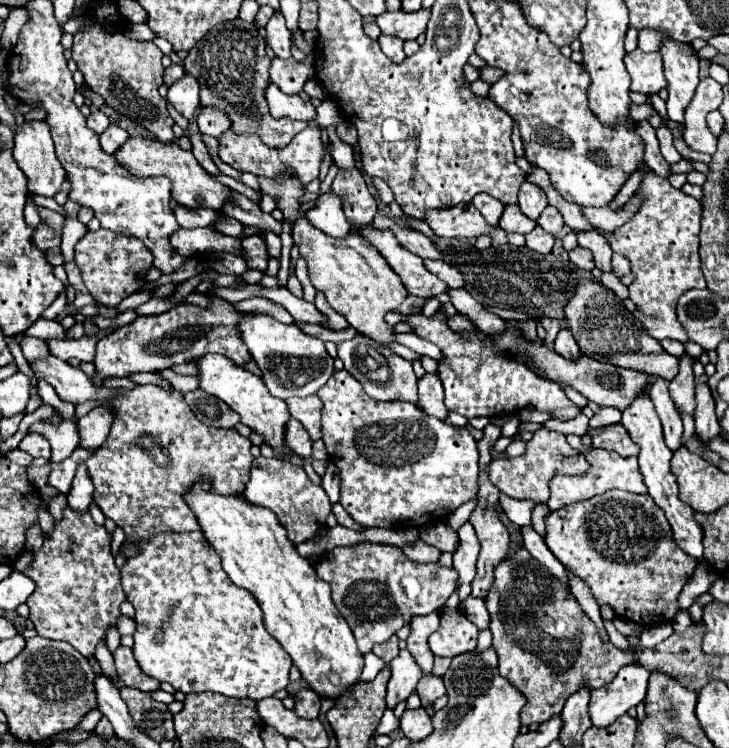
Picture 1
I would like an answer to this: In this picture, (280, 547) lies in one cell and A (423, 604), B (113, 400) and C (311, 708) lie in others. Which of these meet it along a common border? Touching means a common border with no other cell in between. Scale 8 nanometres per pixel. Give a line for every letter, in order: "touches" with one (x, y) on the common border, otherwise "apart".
A: touches (338, 609)
B: touches (212, 492)
C: touches (315, 692)

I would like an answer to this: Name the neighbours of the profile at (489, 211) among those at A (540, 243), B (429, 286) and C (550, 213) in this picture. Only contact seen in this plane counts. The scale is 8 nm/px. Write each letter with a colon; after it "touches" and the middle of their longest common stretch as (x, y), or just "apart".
A: apart
B: apart
C: apart

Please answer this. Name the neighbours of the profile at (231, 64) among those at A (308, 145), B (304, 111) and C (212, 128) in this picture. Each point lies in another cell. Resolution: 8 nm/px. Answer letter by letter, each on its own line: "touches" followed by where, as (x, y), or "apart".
A: touches (266, 144)
B: touches (281, 116)
C: touches (221, 112)

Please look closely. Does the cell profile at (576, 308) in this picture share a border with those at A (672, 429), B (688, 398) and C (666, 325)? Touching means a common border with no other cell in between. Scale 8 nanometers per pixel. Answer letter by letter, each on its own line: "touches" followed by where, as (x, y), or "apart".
A: touches (661, 378)
B: touches (678, 370)
C: touches (644, 328)

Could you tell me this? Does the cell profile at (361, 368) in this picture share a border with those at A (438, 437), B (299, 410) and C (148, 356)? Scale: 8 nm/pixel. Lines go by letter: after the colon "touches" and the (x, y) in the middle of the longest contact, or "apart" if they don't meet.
A: touches (371, 396)
B: apart
C: apart

